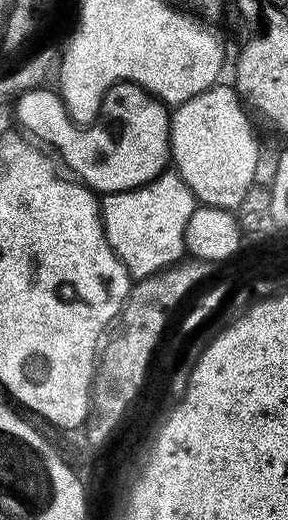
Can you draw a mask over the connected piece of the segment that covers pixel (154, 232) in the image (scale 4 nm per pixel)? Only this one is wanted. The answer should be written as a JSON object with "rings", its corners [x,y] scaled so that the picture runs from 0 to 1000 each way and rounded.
{"rings":[[[563,329],[528,348],[472,363],[365,375],[347,388],[354,435],[378,473],[434,508],[455,533],[507,535],[642,490],[635,450],[688,387],[625,337]]]}

